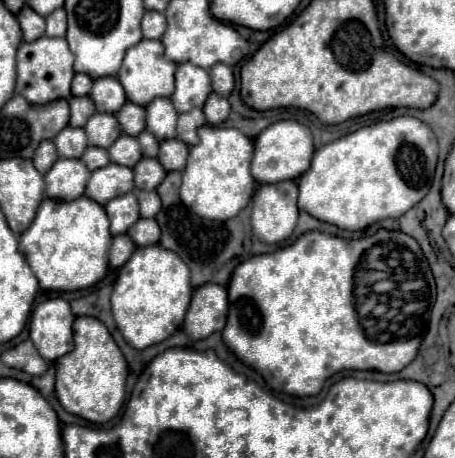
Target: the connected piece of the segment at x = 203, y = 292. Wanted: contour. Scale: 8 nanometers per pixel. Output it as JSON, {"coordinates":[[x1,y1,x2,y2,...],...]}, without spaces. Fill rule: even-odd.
{"coordinates":[[206,284,194,290,190,308,184,320,184,332,192,340,204,340,220,332,226,324,228,292,220,284]]}

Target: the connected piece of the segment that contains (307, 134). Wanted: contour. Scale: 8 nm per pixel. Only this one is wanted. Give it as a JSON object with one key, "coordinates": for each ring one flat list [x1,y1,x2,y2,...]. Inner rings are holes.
{"coordinates":[[280,120,270,124,262,134,254,140,254,158,252,158,252,176,260,184,296,180,310,166,310,158,314,152,312,132,294,120]]}

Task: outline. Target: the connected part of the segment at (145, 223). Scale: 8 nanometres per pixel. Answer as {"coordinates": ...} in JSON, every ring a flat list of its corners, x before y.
{"coordinates":[[140,218,140,220,128,230,128,234,130,234,130,238,134,240,136,246,158,244,158,238,160,238,158,222,156,222,156,220,148,220,148,218]]}

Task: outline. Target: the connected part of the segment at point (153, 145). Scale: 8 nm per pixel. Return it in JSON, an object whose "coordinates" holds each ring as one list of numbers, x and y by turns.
{"coordinates":[[144,130,140,136,138,136,138,142,140,142,140,146,142,146,142,154,144,156,150,156,150,158,154,158,156,154,158,154,158,138,154,138,154,134,150,134,148,130]]}

